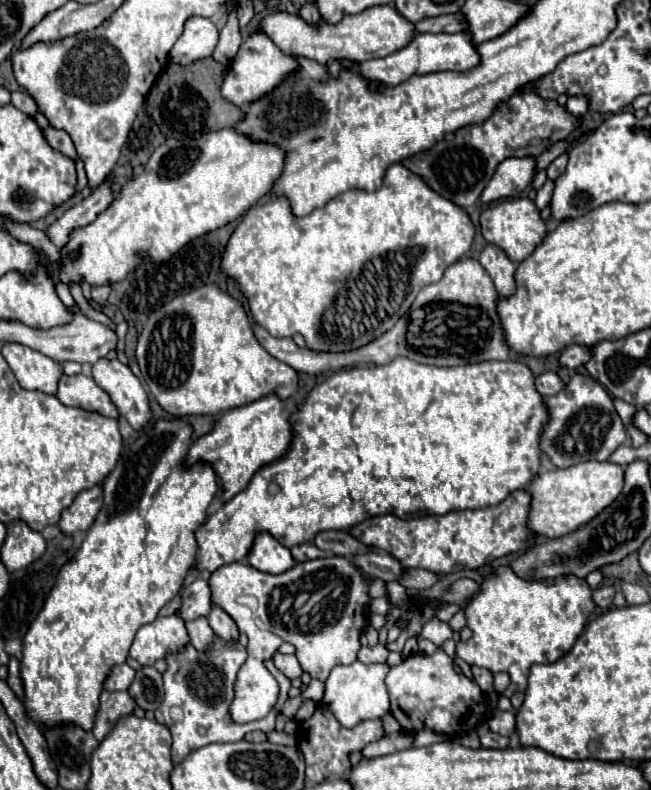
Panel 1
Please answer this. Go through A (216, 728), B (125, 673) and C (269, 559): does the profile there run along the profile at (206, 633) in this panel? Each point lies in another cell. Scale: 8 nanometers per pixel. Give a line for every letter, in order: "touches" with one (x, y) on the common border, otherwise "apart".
A: touches (202, 651)
B: apart
C: apart

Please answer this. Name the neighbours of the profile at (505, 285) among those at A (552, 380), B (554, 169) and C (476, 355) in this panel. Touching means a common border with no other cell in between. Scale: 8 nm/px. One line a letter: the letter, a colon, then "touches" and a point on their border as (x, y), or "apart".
A: apart
B: apart
C: touches (489, 276)

